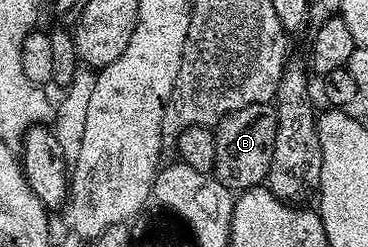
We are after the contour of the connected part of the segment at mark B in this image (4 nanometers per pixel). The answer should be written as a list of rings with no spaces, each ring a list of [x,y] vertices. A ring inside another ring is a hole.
[[[256,103],[255,105],[247,105],[238,111],[232,111],[228,117],[216,124],[213,131],[215,165],[212,174],[234,193],[262,186],[269,177],[276,128],[277,113],[270,104]]]

